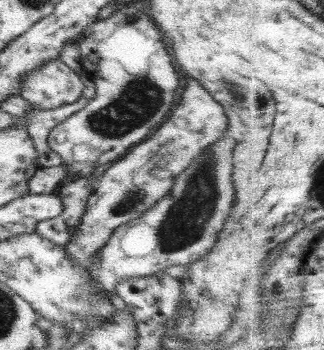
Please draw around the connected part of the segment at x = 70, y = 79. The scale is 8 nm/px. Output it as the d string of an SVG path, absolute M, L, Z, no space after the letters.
M57 58L57 60L45 62L43 66L35 68L35 70L29 72L27 76L23 76L19 96L29 101L35 109L51 109L77 102L77 100L83 96L83 88L86 86L84 76L73 71L73 69L67 66L60 58Z

